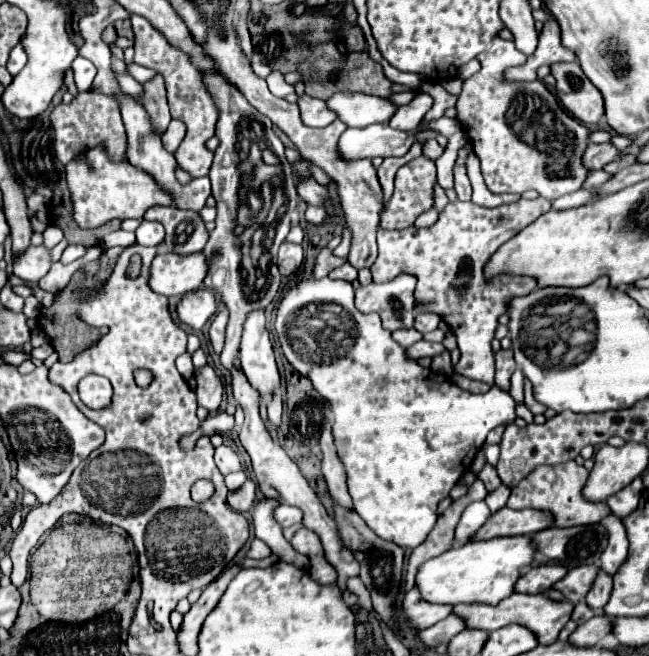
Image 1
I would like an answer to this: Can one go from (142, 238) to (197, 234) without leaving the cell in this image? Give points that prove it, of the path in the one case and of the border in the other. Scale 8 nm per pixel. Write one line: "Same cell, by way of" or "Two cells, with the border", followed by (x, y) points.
Two cells, with the border (143, 219), (156, 221), (163, 224), (163, 227), (165, 228), (165, 240), (163, 241), (163, 244)

